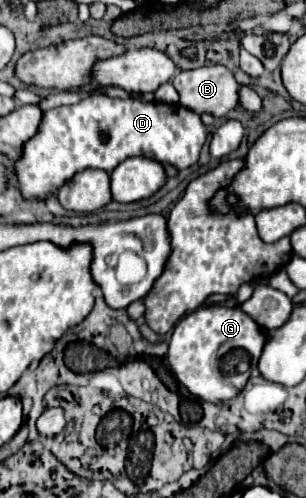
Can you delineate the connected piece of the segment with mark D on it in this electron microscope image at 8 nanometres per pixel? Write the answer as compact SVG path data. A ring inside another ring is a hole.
M92 94L78 104L44 112L40 132L24 144L22 158L16 162L18 186L26 198L46 198L76 172L86 168L112 172L116 164L130 156L146 156L184 170L198 160L206 138L200 116L180 104Z

